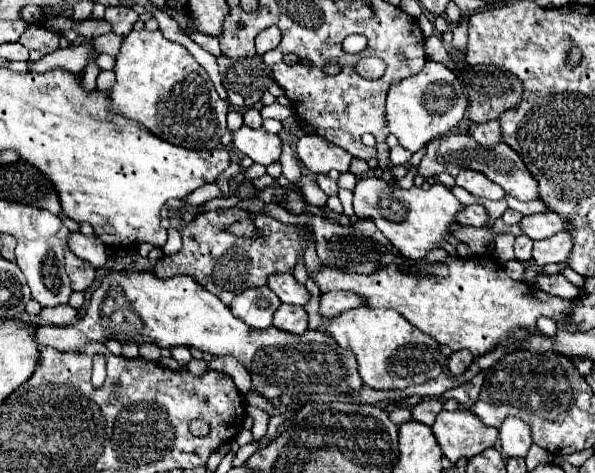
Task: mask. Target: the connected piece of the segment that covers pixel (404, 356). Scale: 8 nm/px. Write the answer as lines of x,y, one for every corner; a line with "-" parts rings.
359,306
345,310
331,318
325,328
327,334
345,350
353,352
359,364
359,376
363,384
377,390
399,390
409,384
427,382
437,378
445,370
445,356
439,344
431,336
411,326
399,312
385,308

